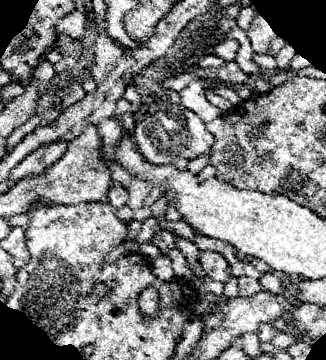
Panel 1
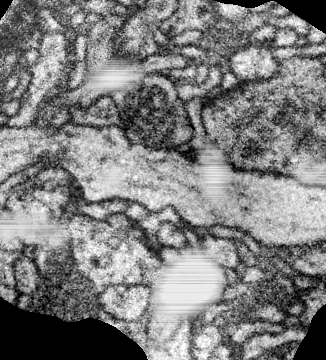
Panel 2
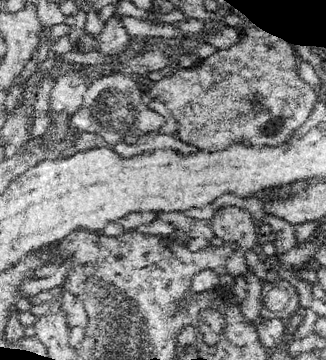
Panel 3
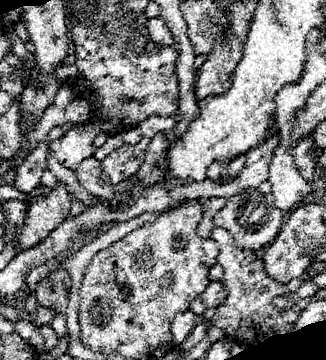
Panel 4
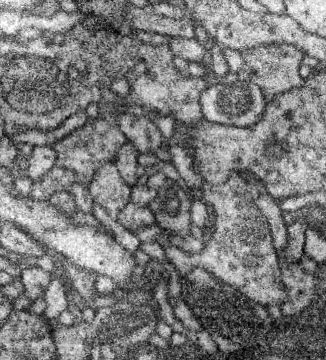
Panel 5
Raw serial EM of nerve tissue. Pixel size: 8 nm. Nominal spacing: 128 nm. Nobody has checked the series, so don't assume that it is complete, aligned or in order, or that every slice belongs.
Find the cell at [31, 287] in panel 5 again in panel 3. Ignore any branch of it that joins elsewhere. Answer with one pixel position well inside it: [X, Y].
[271, 330]

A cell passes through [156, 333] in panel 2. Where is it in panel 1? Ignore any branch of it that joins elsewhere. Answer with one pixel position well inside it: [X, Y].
[148, 298]

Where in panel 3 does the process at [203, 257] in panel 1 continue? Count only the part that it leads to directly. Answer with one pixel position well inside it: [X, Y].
[232, 223]

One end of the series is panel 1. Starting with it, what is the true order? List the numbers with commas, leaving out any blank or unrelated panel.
1, 2, 3, 4, 5

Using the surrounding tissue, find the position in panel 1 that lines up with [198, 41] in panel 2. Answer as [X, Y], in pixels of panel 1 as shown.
[218, 48]

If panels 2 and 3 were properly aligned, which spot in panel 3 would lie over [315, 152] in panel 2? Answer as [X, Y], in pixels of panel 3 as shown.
[294, 99]

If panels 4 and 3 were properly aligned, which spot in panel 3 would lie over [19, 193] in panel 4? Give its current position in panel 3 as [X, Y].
[291, 246]

